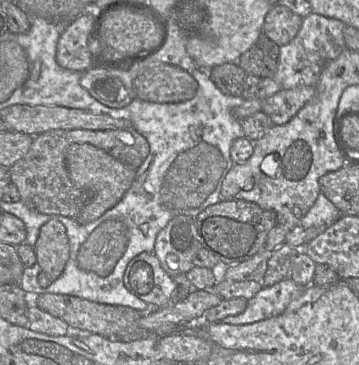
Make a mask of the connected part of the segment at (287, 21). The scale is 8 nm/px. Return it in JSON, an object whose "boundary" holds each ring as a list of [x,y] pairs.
{"boundary":[[[276,3],[265,17],[262,33],[279,46],[291,42],[298,34],[303,17],[288,7]]]}

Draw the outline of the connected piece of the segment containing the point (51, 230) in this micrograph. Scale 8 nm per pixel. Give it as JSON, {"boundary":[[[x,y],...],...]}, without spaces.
{"boundary":[[[49,220],[41,226],[34,245],[36,263],[51,282],[63,273],[69,260],[70,246],[65,227],[56,220]]]}

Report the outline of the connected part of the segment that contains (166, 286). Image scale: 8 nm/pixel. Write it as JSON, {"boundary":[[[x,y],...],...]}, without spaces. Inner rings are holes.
{"boundary":[[[143,252],[127,265],[124,285],[151,308],[162,308],[170,302],[175,290],[173,278],[162,268],[155,254]]]}

